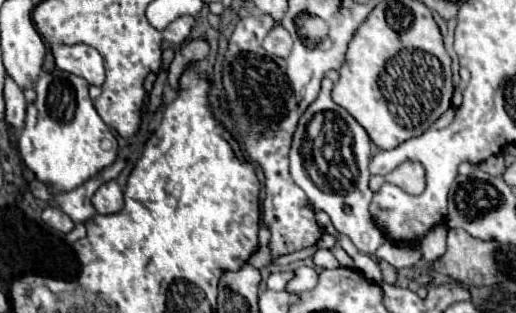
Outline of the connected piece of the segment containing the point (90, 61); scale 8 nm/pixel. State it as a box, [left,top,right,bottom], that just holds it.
[52,44,104,86]

